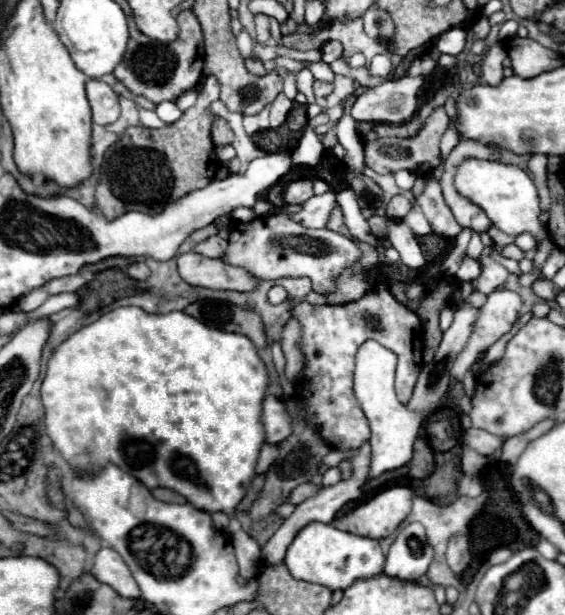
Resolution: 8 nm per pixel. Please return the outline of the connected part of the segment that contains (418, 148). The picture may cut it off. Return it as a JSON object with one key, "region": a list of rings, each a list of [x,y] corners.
{"region":[[[439,107],[433,111],[433,115],[427,119],[425,127],[411,139],[399,139],[399,137],[387,137],[387,139],[377,139],[377,141],[371,141],[371,143],[365,143],[365,163],[367,167],[371,167],[373,171],[381,173],[381,175],[387,175],[387,173],[395,173],[395,171],[401,171],[401,169],[407,169],[407,171],[413,171],[421,177],[429,177],[431,171],[437,167],[437,163],[441,161],[439,157],[439,141],[441,141],[441,135],[443,131],[447,129],[449,119],[445,117],[445,111]]]}

